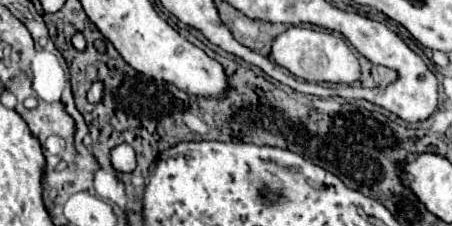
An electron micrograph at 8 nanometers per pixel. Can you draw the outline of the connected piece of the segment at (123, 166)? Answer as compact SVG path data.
M120 144L110 152L112 158L112 166L120 172L132 172L136 168L136 154L132 150L132 146L128 144Z

